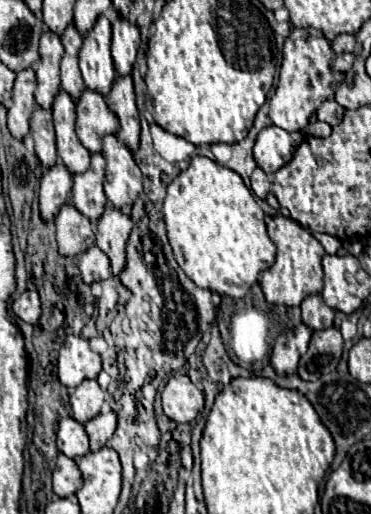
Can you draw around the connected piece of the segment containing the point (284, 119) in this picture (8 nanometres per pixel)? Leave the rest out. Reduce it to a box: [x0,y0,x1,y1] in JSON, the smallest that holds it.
[269,28,343,132]

